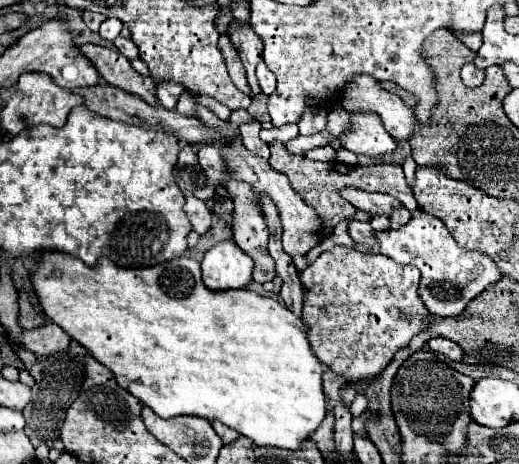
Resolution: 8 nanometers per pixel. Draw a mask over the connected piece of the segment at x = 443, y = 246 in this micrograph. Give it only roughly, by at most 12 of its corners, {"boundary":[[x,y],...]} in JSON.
{"boundary":[[424,210],[374,232],[380,254],[420,268],[418,296],[458,316],[502,276]]}

